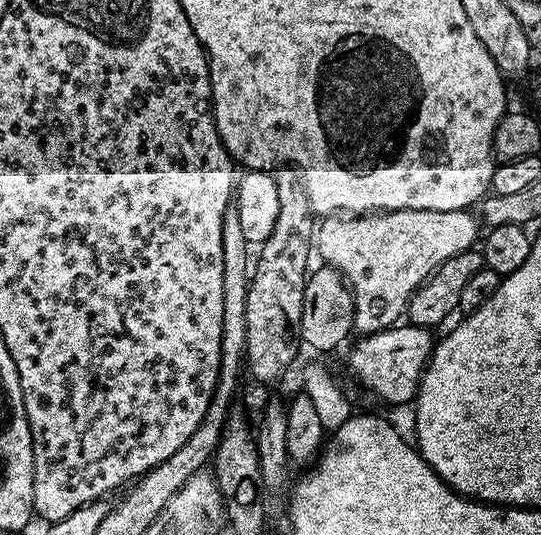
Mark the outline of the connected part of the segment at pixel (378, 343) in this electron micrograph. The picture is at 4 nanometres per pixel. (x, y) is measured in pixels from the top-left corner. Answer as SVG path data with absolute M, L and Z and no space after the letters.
M407 322L384 328L381 332L367 333L352 348L348 356L348 368L364 388L369 388L380 400L388 404L411 405L420 388L420 380L428 367L428 359L434 347L433 333L427 328L417 328Z

